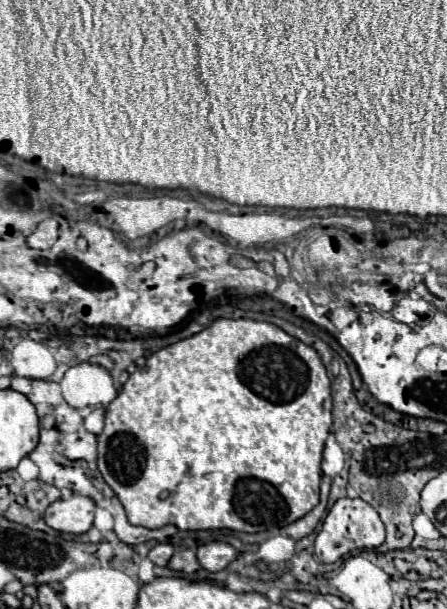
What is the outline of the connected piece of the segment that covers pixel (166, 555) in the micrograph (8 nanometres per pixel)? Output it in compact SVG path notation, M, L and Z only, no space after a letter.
M155 545L151 551L149 551L149 559L155 563L155 565L159 565L159 567L165 567L167 565L167 561L171 559L171 555L173 555L173 545Z

